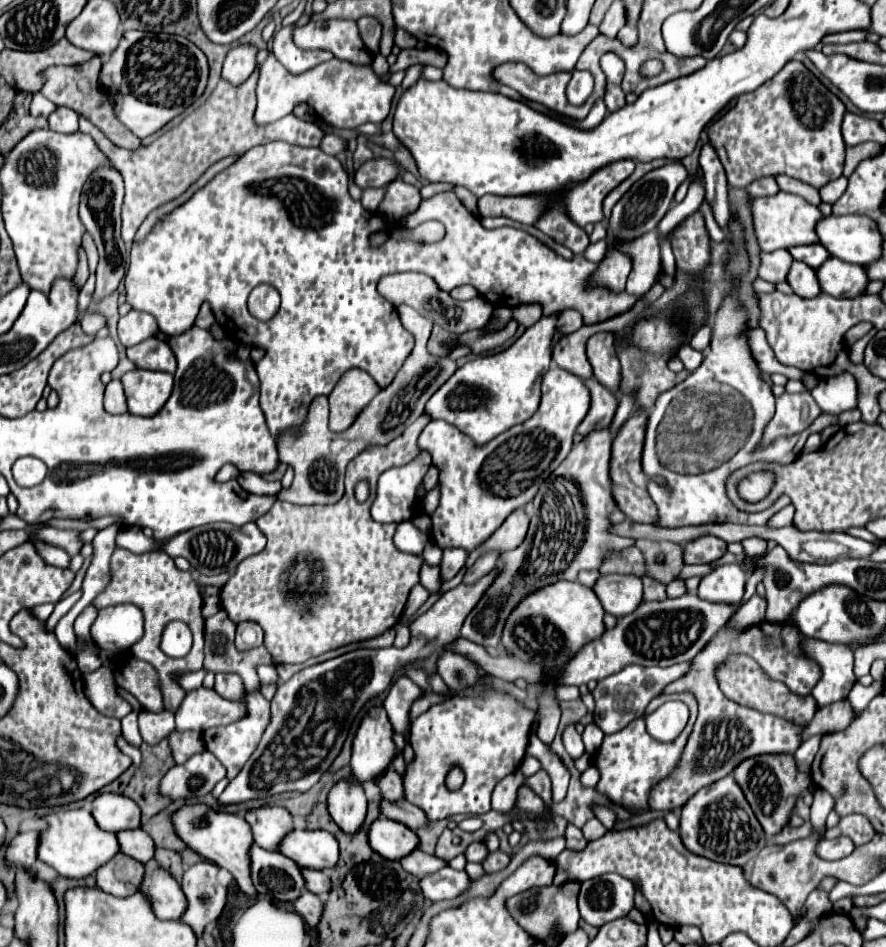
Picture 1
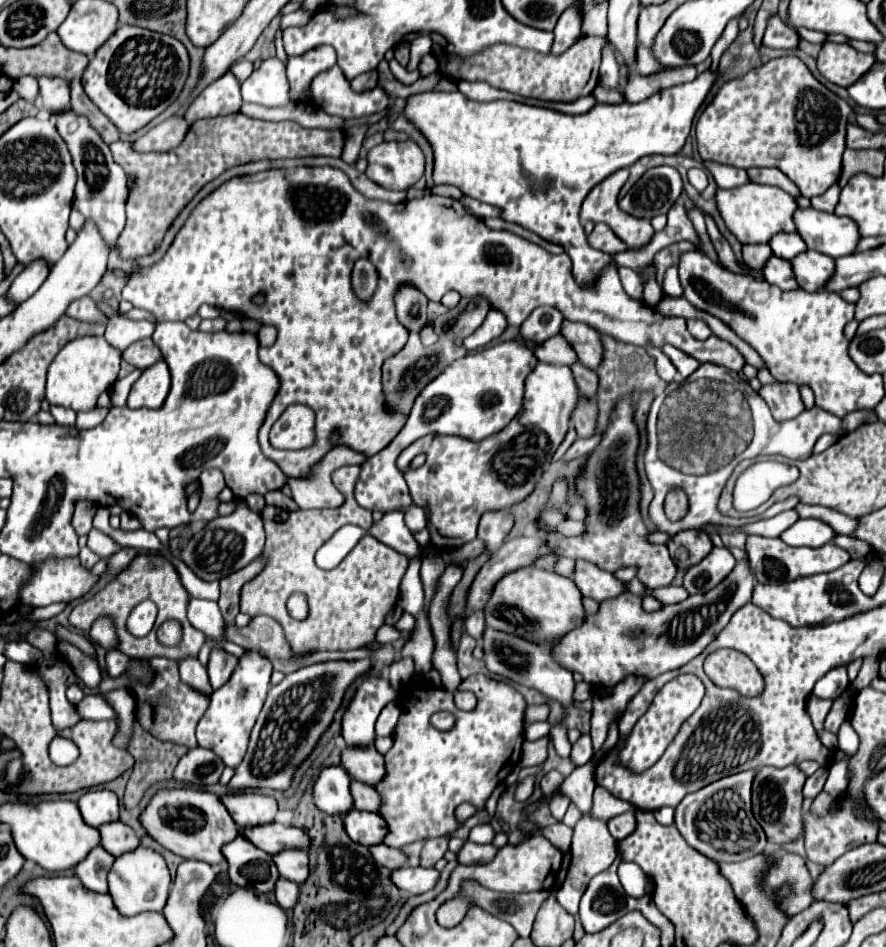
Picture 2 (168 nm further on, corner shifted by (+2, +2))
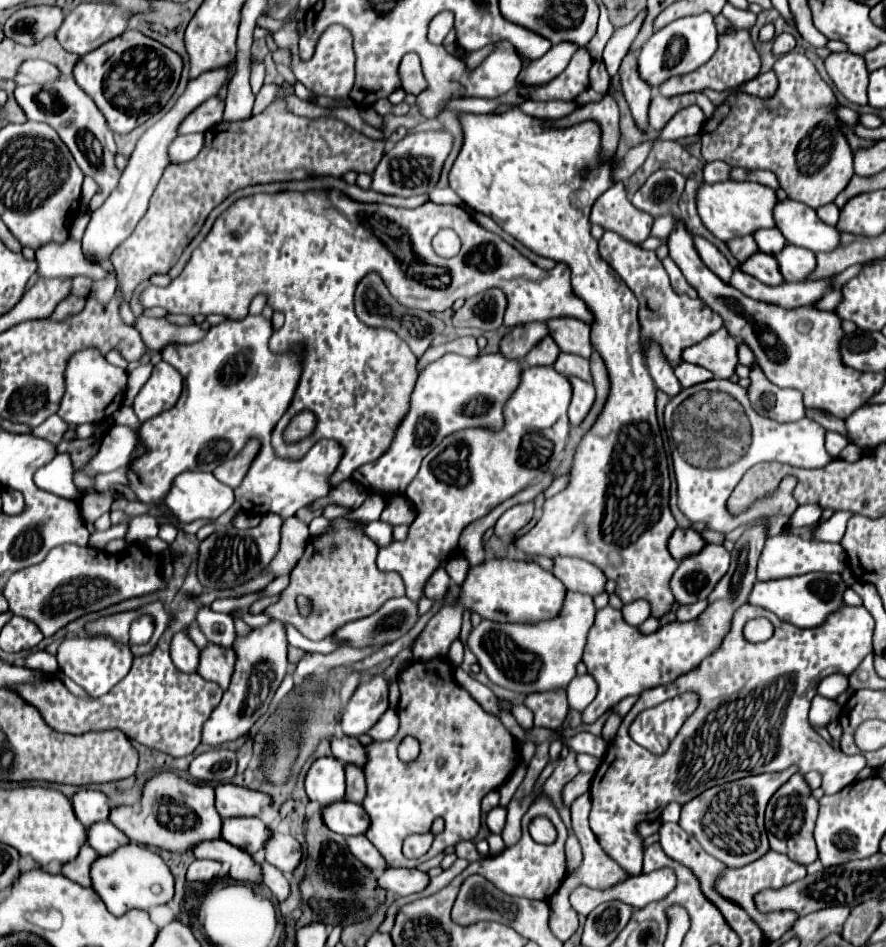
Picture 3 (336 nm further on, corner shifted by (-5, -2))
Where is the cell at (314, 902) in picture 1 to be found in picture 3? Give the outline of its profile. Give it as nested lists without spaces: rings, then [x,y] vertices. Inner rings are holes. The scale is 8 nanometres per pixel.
[[[264,863],[262,865],[262,877],[264,877],[266,887],[278,897],[280,903],[288,899],[288,895],[290,895],[290,883],[288,883],[288,879],[286,879],[284,873],[280,873],[276,867]]]

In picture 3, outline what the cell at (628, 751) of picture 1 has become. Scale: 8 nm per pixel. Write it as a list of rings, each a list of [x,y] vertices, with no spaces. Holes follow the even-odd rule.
[[[688,691],[680,697],[676,695],[676,699],[660,703],[658,707],[646,709],[634,719],[630,727],[630,737],[644,749],[662,755],[670,747],[672,739],[678,735],[684,719],[688,719],[688,715],[692,715],[698,705],[700,695]]]

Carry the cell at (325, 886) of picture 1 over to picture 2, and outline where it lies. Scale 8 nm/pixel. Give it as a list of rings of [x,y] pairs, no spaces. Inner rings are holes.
[[[285,849],[273,855],[273,863],[281,877],[303,883],[309,877],[309,857],[305,849]]]

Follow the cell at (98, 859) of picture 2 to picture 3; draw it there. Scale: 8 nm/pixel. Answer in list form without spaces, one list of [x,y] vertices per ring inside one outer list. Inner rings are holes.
[[[84,845],[80,849],[80,855],[72,861],[72,863],[66,863],[64,865],[64,875],[72,881],[76,881],[78,885],[82,887],[92,887],[92,877],[90,877],[90,869],[92,869],[92,863],[98,859],[96,851],[92,851],[90,845]]]

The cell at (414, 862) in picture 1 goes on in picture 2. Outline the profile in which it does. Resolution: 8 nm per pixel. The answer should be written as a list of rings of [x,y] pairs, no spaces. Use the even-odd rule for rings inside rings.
[[[379,843],[379,845],[369,845],[367,849],[369,849],[371,857],[375,859],[375,863],[379,863],[379,865],[383,865],[387,869],[407,865],[407,857],[403,855],[403,851],[397,851],[393,847],[385,847],[383,843]]]

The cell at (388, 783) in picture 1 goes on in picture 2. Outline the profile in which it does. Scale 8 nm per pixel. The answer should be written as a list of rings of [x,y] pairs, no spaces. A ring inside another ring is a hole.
[[[373,745],[345,747],[341,753],[341,765],[351,777],[369,785],[377,783],[377,779],[385,775],[383,755],[379,755]]]

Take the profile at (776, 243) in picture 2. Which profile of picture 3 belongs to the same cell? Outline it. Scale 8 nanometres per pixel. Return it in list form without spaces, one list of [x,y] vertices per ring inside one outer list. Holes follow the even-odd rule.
[[[760,229],[754,233],[754,239],[760,247],[760,251],[768,255],[776,255],[776,251],[784,249],[788,241],[784,241],[784,235],[780,235],[778,229]]]

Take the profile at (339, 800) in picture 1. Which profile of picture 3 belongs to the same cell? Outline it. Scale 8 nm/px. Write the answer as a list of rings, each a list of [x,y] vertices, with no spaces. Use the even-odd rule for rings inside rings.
[[[322,757],[314,761],[306,775],[306,793],[310,801],[318,801],[322,807],[328,807],[328,803],[344,799],[344,791],[344,765],[334,757]]]

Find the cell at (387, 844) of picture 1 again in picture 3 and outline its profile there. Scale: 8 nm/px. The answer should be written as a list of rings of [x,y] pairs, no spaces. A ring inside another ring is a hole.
[[[338,801],[324,807],[324,823],[328,829],[344,837],[364,835],[364,831],[368,831],[368,813],[362,805]]]

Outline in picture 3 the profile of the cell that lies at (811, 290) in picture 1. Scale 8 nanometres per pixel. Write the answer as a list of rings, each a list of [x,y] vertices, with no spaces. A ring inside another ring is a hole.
[[[756,253],[756,255],[752,255],[752,259],[740,263],[740,269],[754,275],[756,279],[760,279],[766,285],[784,283],[784,275],[780,275],[780,265],[776,265],[776,259],[772,255]]]

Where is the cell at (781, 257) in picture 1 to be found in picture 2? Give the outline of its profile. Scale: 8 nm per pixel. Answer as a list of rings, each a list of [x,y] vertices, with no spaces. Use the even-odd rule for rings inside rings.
[[[749,243],[743,245],[743,261],[751,267],[751,269],[761,269],[761,263],[765,263],[765,259],[769,259],[769,255],[773,255],[769,251],[769,245],[765,243]]]

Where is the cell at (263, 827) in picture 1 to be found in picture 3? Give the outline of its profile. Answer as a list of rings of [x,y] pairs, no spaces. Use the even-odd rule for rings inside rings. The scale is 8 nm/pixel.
[[[232,783],[216,787],[216,809],[224,819],[258,817],[262,807],[270,807],[272,797],[260,791],[238,787]]]

